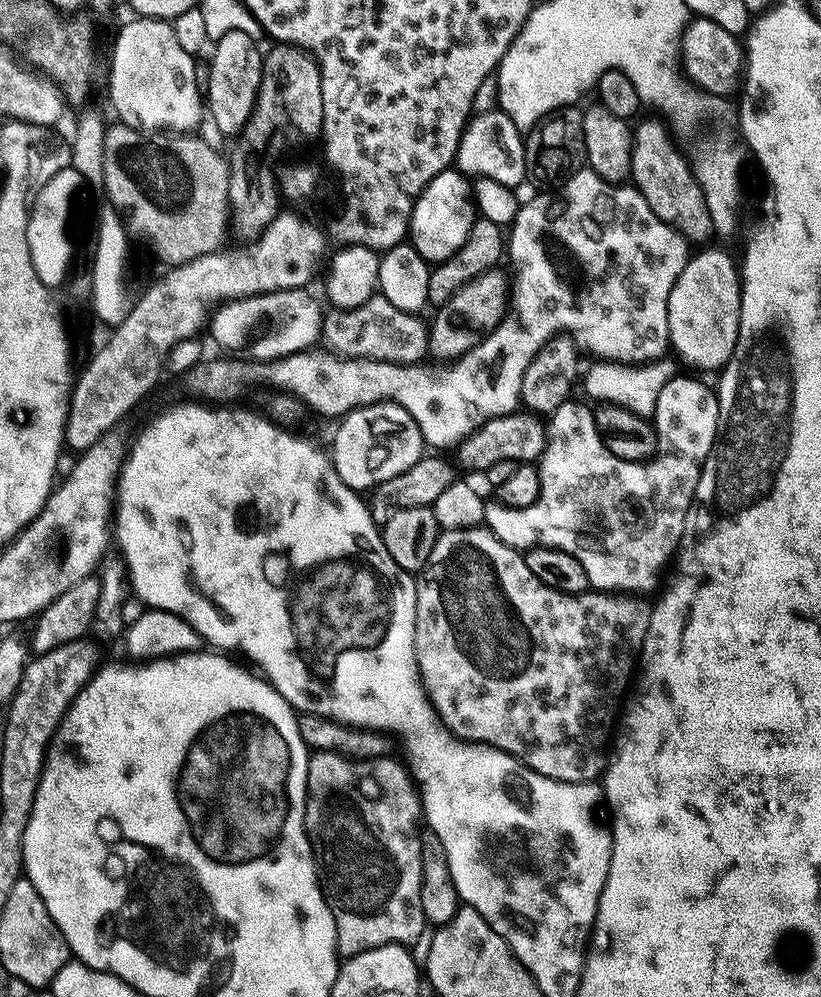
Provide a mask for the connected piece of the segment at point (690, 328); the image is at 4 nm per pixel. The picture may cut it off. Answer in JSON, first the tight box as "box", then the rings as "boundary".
{"box":[667,246,741,372],"boundary":[[[704,246],[700,252],[696,251],[689,257],[689,260],[686,266],[683,267],[682,274],[678,276],[678,282],[674,284],[674,289],[670,292],[670,298],[667,302],[667,328],[668,328],[668,338],[669,345],[675,354],[675,357],[683,364],[683,362],[698,370],[704,370],[710,372],[721,371],[725,365],[728,364],[729,358],[733,356],[734,346],[737,344],[737,332],[738,332],[738,322],[740,321],[741,316],[741,286],[740,283],[740,274],[737,261],[722,248],[708,248],[712,246]]]}

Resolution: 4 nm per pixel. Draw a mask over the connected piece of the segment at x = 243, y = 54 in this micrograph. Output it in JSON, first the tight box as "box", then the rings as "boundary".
{"box":[206,30,262,136],"boundary":[[[230,30],[230,34],[222,34],[220,40],[215,41],[212,52],[212,65],[208,68],[208,88],[206,84],[206,108],[212,112],[212,120],[216,128],[224,136],[232,136],[243,133],[244,125],[247,124],[252,107],[256,105],[256,95],[260,92],[260,66],[262,52],[259,52],[257,41],[250,38],[250,34],[242,34],[242,30]]]}

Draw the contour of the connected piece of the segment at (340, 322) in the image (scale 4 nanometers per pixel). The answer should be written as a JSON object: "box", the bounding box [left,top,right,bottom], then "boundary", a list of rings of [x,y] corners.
{"box":[322,294,428,366],"boundary":[[[381,294],[372,295],[368,301],[356,309],[344,311],[333,307],[325,311],[322,316],[322,344],[329,353],[338,355],[349,360],[385,360],[391,364],[411,364],[413,366],[421,363],[420,359],[428,356],[428,328],[419,315],[403,312],[395,309]]]}

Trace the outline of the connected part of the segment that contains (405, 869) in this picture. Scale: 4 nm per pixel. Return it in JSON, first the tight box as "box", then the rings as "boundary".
{"box":[304,751,426,957],"boundary":[[[313,751],[308,757],[308,800],[304,804],[304,829],[308,831],[308,840],[312,844],[312,851],[316,853],[318,871],[324,889],[324,896],[328,899],[330,910],[334,914],[336,923],[336,938],[341,957],[357,956],[366,950],[374,950],[378,946],[387,944],[402,944],[410,946],[422,934],[426,921],[422,914],[422,846],[420,845],[421,829],[416,823],[422,820],[422,805],[418,785],[412,779],[407,767],[391,755],[378,756],[368,760],[349,759],[337,752]]]}

